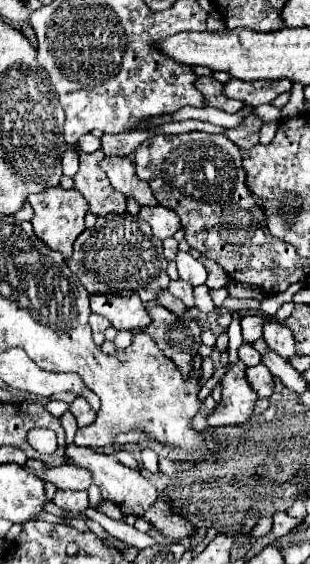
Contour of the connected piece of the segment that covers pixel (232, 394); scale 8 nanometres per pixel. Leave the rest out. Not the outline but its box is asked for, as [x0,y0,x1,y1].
[208,360,258,426]

